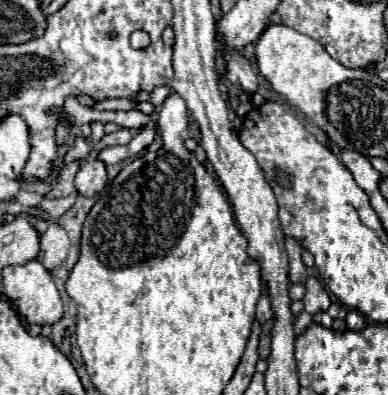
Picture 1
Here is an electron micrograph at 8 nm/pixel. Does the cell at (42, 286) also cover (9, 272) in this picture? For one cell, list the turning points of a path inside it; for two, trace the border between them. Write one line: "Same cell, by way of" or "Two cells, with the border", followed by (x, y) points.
Same cell, by way of (15, 280)

